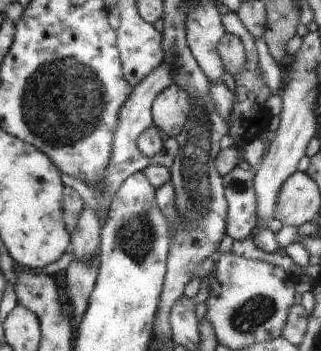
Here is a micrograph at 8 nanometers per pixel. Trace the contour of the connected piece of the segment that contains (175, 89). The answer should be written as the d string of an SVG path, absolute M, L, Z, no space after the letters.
M175 83L164 89L151 106L153 124L169 138L176 138L185 123L191 119L191 101L186 91Z

